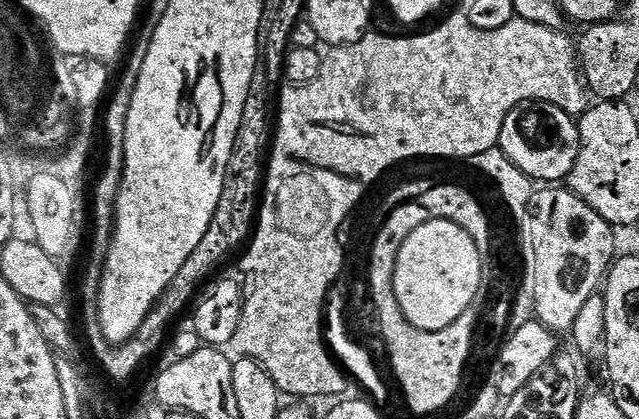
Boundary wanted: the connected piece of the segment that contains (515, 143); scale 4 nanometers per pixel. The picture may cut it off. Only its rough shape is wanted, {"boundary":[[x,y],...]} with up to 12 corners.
{"boundary":[[527,101],[498,146],[536,183],[571,178],[580,127],[562,107]]}

